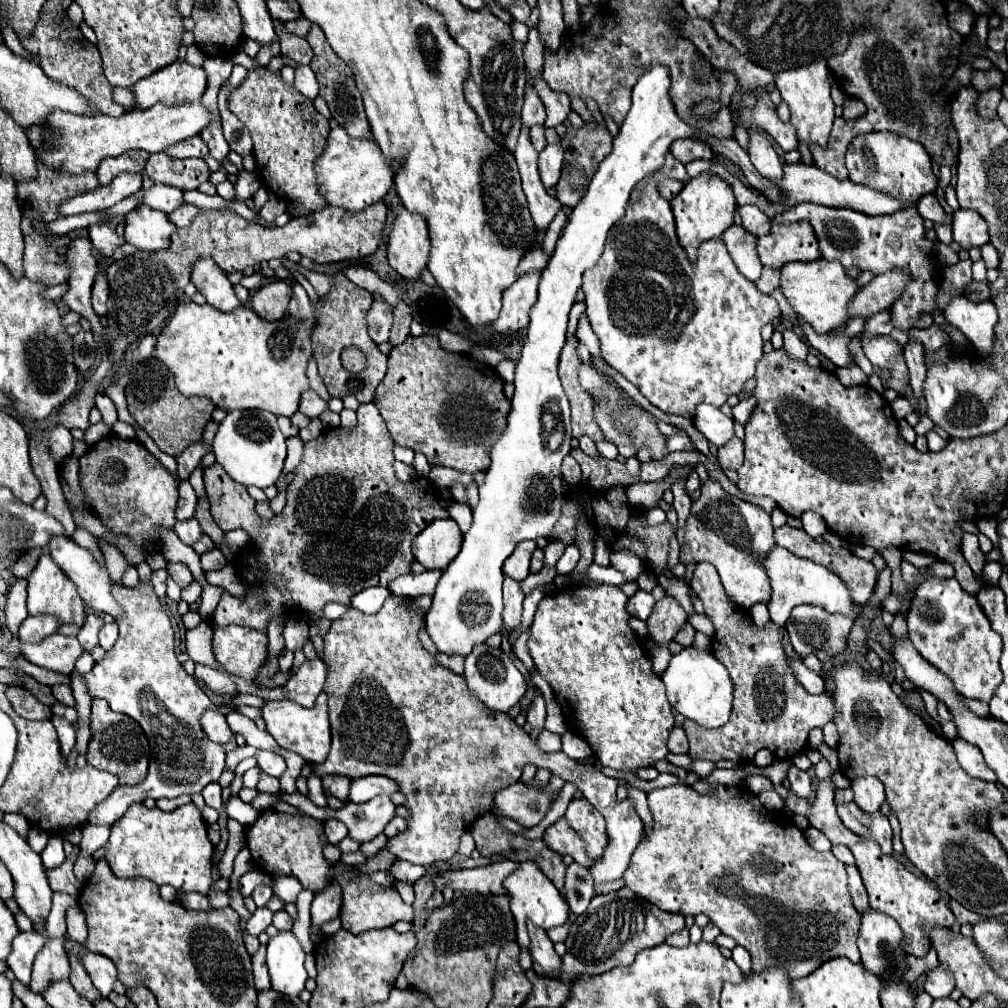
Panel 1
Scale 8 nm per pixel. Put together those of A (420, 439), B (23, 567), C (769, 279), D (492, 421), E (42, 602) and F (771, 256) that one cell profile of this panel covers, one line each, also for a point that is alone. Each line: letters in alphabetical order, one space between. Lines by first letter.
A D
B
C
E
F

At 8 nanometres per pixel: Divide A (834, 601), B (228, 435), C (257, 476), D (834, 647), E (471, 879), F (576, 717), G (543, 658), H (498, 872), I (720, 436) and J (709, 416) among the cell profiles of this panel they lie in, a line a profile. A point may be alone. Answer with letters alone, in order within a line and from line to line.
A
B C
D
E H
F G
I J

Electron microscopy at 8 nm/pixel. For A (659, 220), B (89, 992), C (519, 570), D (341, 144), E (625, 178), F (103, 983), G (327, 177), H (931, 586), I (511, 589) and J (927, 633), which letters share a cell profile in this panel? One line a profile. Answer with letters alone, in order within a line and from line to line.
A
B
C
D G
E
F
H J
I

